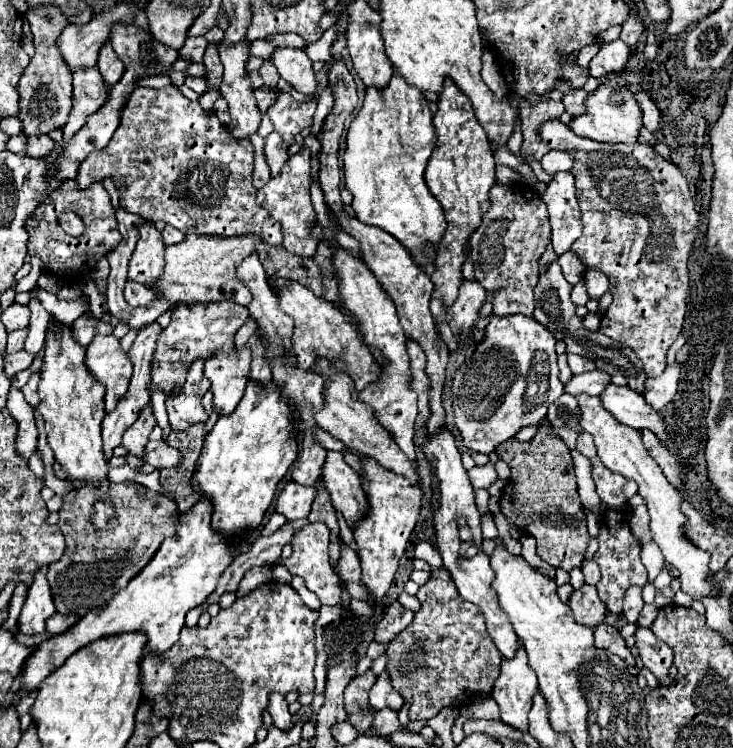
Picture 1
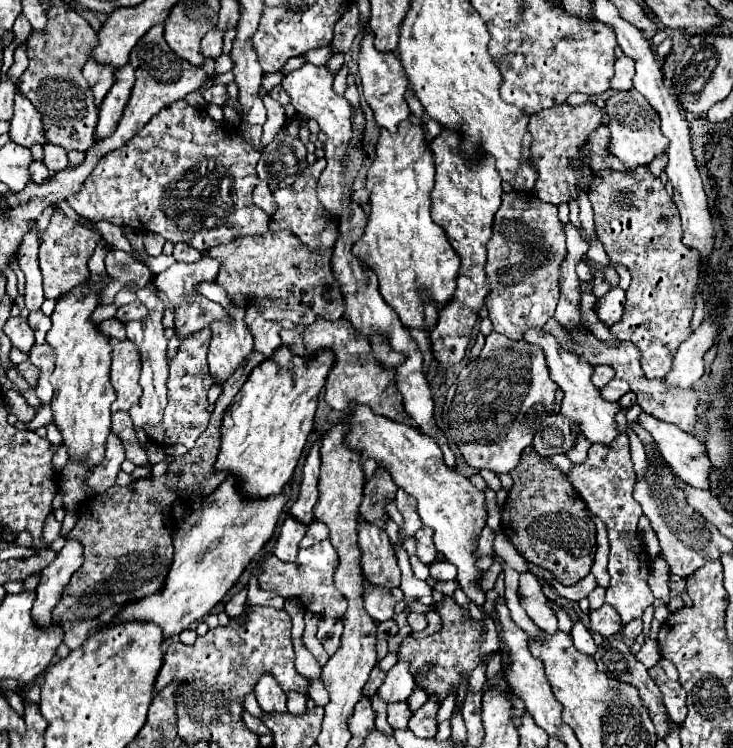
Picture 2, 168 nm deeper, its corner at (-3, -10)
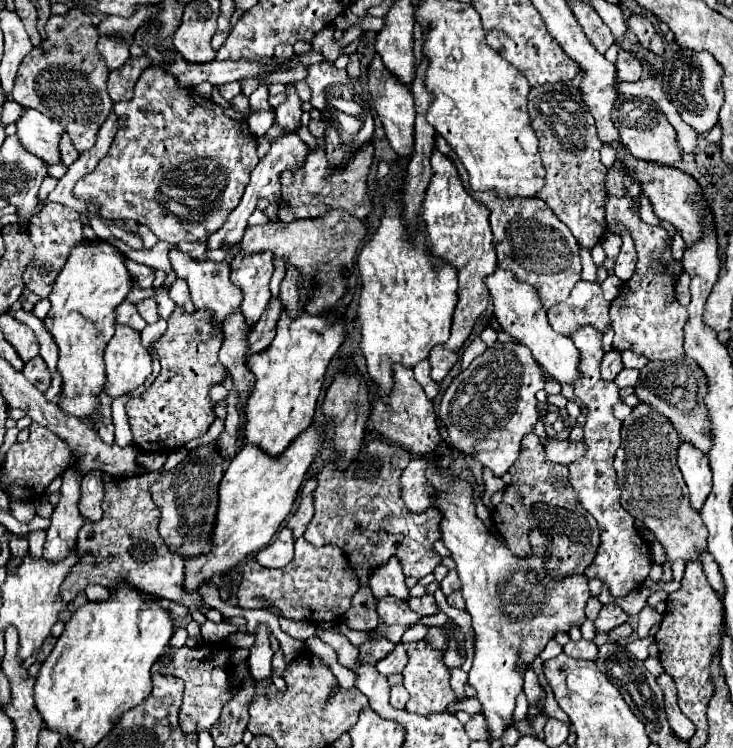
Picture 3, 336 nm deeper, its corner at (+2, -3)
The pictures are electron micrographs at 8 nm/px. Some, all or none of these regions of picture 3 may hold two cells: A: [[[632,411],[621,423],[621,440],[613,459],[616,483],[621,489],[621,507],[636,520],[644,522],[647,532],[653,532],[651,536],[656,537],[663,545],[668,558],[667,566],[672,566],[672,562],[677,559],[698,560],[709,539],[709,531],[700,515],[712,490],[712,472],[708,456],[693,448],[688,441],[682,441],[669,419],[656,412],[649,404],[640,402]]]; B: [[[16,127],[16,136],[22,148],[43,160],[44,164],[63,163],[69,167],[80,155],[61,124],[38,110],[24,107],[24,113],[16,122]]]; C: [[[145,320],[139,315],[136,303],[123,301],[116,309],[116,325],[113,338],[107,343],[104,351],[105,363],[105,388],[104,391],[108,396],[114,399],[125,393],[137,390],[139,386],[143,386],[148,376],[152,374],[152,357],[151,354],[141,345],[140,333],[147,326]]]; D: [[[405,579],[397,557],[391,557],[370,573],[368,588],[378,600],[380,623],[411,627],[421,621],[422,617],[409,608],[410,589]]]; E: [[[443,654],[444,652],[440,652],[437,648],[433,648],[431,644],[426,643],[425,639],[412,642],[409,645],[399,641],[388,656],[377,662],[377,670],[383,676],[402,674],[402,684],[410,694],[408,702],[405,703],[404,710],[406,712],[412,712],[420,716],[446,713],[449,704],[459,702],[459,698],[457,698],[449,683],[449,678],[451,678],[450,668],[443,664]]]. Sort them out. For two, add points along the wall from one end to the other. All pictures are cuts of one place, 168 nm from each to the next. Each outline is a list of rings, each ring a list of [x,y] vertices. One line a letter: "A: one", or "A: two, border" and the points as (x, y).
A: two, border (681, 440), (677, 448), (677, 467), (686, 484), (688, 504), (700, 512)
B: two, border (64, 132), (59, 141), (62, 162)
C: two, border (116, 323), (129, 325), (140, 332)
D: two, border (378, 600), (386, 595), (391, 595), (407, 602)
E: two, border (408, 645), (406, 649), (407, 663), (401, 670), (402, 673)

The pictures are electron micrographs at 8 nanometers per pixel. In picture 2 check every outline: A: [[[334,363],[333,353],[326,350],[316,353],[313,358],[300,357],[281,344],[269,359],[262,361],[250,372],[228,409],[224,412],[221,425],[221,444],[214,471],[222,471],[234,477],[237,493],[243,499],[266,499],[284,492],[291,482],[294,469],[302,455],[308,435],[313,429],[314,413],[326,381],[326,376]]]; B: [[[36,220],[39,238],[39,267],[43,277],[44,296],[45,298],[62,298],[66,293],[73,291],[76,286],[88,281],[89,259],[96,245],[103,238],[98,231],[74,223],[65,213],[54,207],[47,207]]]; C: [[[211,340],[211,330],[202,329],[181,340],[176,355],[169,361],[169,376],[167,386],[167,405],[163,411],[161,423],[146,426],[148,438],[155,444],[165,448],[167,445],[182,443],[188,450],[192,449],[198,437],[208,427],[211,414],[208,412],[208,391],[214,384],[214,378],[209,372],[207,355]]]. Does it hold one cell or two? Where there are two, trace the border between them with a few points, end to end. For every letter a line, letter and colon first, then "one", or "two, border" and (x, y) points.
A: one
B: two, border (56, 209), (50, 216), (48, 224), (40, 236), (40, 244)
C: one

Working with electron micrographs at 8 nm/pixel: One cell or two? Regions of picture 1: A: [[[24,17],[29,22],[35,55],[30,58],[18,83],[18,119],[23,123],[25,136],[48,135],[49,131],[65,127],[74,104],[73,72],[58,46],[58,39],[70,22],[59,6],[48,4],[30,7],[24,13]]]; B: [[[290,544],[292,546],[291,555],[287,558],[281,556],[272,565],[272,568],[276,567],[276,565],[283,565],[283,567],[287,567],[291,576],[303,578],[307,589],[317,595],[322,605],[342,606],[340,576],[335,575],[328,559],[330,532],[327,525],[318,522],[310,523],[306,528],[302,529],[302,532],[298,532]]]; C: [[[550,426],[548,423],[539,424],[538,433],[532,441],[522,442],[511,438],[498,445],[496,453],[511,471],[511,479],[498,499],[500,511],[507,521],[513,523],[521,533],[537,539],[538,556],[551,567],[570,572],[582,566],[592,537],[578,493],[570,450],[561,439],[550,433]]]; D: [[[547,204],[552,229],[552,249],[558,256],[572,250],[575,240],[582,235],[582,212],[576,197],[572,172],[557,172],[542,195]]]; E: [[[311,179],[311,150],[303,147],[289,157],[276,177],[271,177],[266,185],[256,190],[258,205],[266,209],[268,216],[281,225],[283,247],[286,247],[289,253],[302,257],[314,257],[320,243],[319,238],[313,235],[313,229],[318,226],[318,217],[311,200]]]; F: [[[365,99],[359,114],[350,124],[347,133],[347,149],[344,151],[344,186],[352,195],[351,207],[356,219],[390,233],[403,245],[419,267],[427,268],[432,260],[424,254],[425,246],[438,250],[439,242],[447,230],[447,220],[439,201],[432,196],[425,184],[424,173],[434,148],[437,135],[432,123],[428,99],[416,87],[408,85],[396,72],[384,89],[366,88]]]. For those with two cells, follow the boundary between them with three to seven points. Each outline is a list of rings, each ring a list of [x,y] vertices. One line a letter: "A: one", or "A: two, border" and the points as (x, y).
A: one
B: one
C: one
D: one
E: one
F: one

